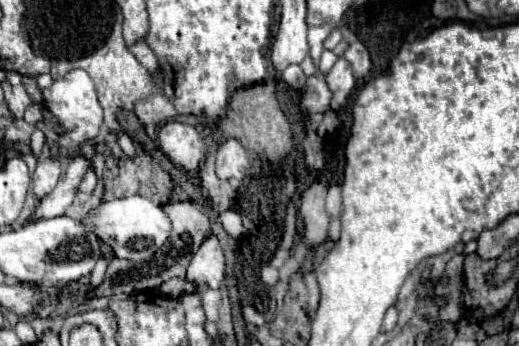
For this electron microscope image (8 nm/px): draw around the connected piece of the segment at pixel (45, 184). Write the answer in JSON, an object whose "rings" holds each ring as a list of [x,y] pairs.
{"rings":[[[41,159],[35,173],[33,173],[33,195],[37,199],[43,199],[53,191],[57,181],[61,179],[61,163],[59,159]]]}

